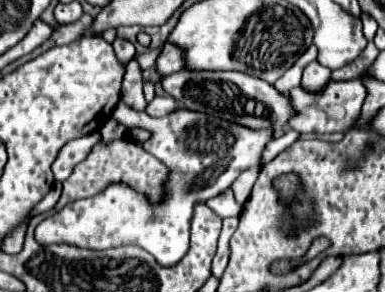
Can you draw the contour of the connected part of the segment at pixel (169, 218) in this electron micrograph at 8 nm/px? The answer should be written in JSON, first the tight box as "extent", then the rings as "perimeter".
{"extent":[36,101,274,265],"perimeter":[[[119,101],[112,116],[126,127],[150,129],[152,137],[142,147],[170,167],[166,201],[150,207],[146,195],[138,195],[136,191],[130,191],[130,187],[114,183],[90,199],[68,203],[62,211],[46,217],[36,227],[38,243],[66,243],[94,251],[134,243],[152,253],[160,265],[174,265],[188,251],[194,203],[220,195],[242,171],[260,167],[262,151],[274,139],[274,129],[250,129],[188,109],[178,109],[166,117],[154,119],[146,111],[136,111]]]}

